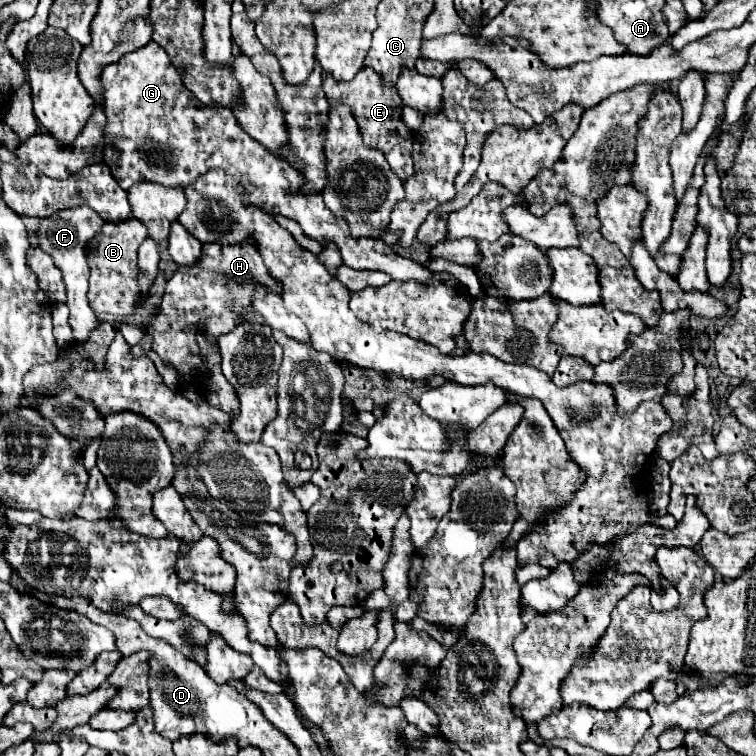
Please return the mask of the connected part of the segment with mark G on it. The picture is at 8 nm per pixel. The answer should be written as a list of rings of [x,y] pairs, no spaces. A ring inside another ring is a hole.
[[[148,42],[140,50],[122,56],[120,62],[108,64],[102,72],[102,86],[104,86],[104,108],[106,108],[104,138],[106,140],[124,138],[124,142],[106,142],[104,162],[110,166],[114,178],[120,182],[120,186],[124,190],[128,190],[138,180],[150,180],[150,182],[158,182],[164,186],[178,186],[178,184],[188,186],[208,168],[212,168],[212,166],[224,168],[230,176],[234,176],[238,182],[244,184],[246,192],[250,194],[250,202],[254,206],[258,206],[260,210],[264,210],[268,214],[282,214],[286,218],[296,220],[302,226],[302,230],[306,232],[306,236],[310,236],[322,244],[334,242],[340,248],[340,254],[342,254],[342,260],[346,266],[352,266],[356,270],[380,270],[380,272],[390,274],[394,280],[402,280],[402,282],[406,282],[406,280],[430,282],[432,280],[432,276],[434,276],[432,270],[428,270],[426,266],[422,266],[410,258],[400,256],[398,252],[390,250],[382,240],[352,238],[346,220],[336,218],[324,206],[320,194],[318,196],[298,194],[298,188],[302,184],[300,172],[286,160],[270,154],[268,148],[262,148],[258,144],[258,140],[250,138],[244,132],[244,128],[236,122],[230,108],[198,104],[198,100],[194,100],[194,96],[190,96],[190,90],[184,88],[182,78],[178,76],[178,70],[174,68],[174,64],[170,62],[168,54],[164,52],[164,48],[160,44]],[[286,192],[292,192],[292,196],[288,198]]]

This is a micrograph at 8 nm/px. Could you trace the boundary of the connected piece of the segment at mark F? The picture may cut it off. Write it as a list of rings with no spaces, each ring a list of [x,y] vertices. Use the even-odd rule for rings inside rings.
[[[88,206],[68,208],[68,210],[62,210],[62,212],[56,212],[54,216],[38,218],[38,230],[36,230],[38,246],[54,258],[54,264],[64,274],[66,292],[68,292],[66,306],[70,308],[70,326],[74,330],[74,340],[78,344],[86,342],[88,336],[90,336],[90,330],[94,330],[100,324],[96,314],[90,310],[88,296],[86,296],[88,276],[90,276],[90,266],[86,264],[86,244],[98,232],[98,228],[102,228],[102,224],[104,224],[104,220]]]

